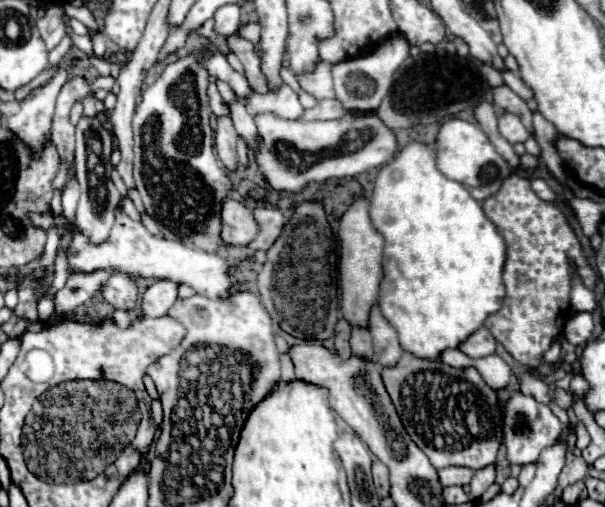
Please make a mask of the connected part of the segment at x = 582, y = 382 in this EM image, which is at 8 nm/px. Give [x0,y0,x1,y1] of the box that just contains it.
[571,374,589,398]

